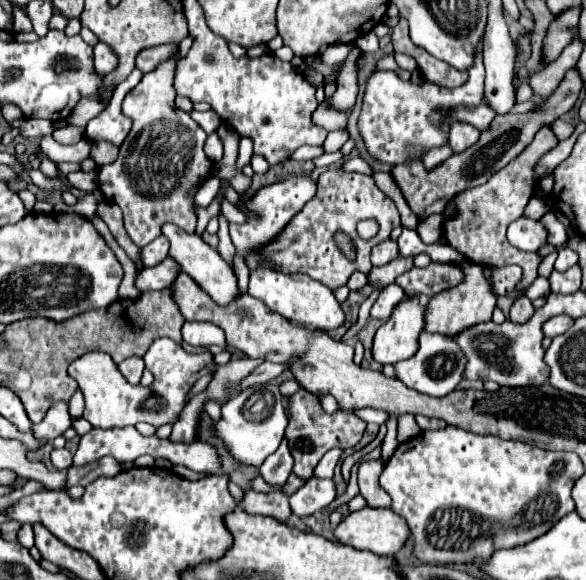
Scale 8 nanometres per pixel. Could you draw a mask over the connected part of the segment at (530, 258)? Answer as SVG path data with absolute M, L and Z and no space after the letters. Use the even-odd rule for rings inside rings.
M542 126L538 134L534 136L534 142L524 150L518 158L514 158L510 164L506 164L488 184L480 188L466 190L456 196L456 214L452 218L446 218L442 224L442 236L448 246L452 246L456 252L466 256L470 262L480 264L480 266L492 266L492 268L502 268L510 264L518 264L522 268L522 280L516 284L516 296L524 296L526 288L536 280L538 276L538 264L542 262L540 254L530 254L522 252L514 246L508 244L506 240L506 228L518 220L524 214L526 204L534 196L538 176L534 172L538 160L552 148L558 146L558 138L550 130L550 126ZM464 196L464 200L460 200Z

